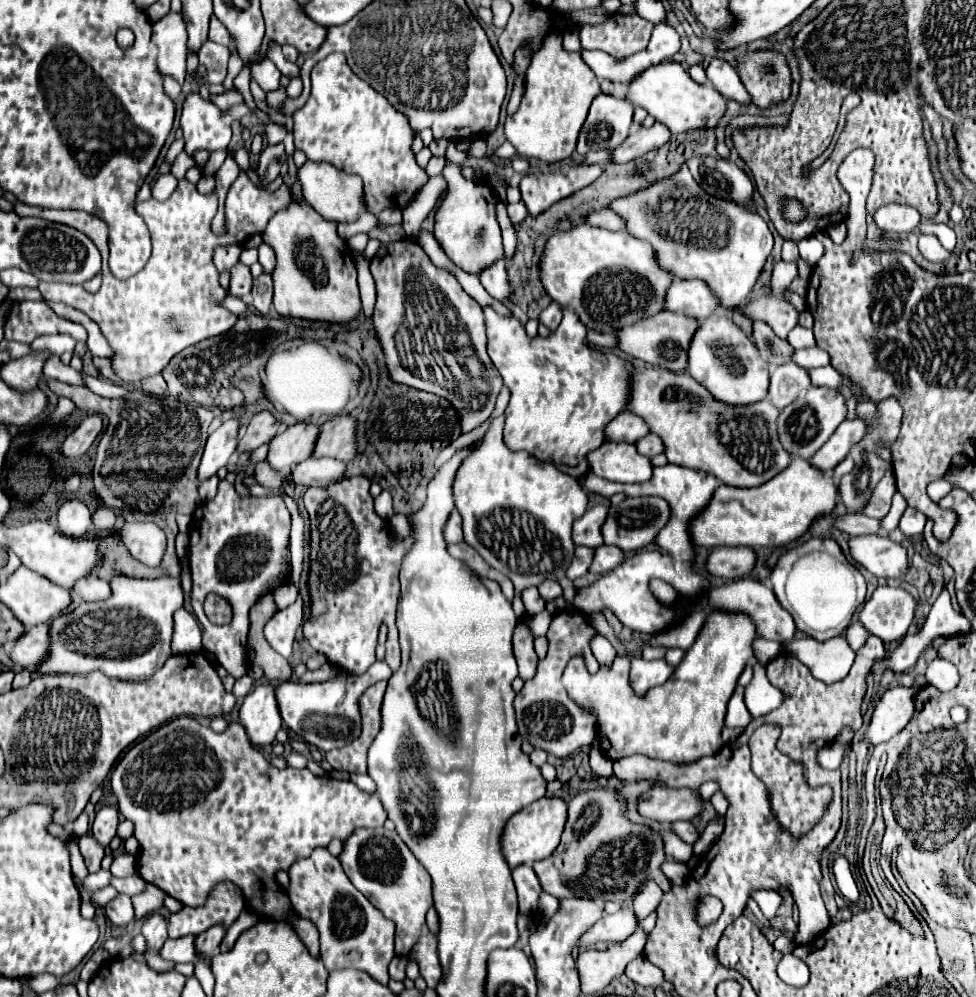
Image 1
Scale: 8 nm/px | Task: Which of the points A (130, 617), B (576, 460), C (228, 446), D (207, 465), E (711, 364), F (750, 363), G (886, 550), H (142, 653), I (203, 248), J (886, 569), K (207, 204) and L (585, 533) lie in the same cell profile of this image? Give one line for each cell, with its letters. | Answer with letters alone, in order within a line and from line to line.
A H
B
C D
E F
G J
I K
L

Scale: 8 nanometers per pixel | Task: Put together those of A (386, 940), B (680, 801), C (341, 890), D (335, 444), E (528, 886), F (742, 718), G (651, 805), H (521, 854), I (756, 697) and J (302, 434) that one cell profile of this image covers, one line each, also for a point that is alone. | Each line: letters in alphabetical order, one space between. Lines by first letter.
A C
B G
D
E
F
H
I
J

